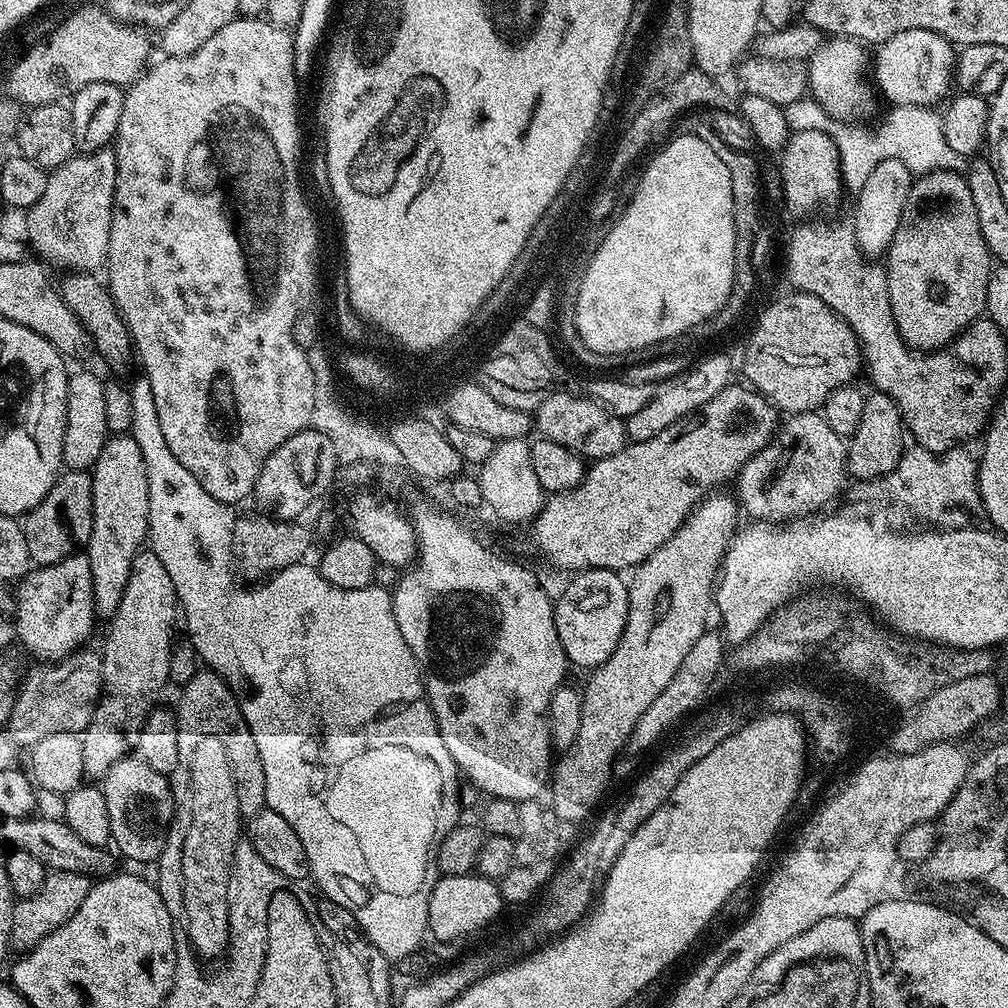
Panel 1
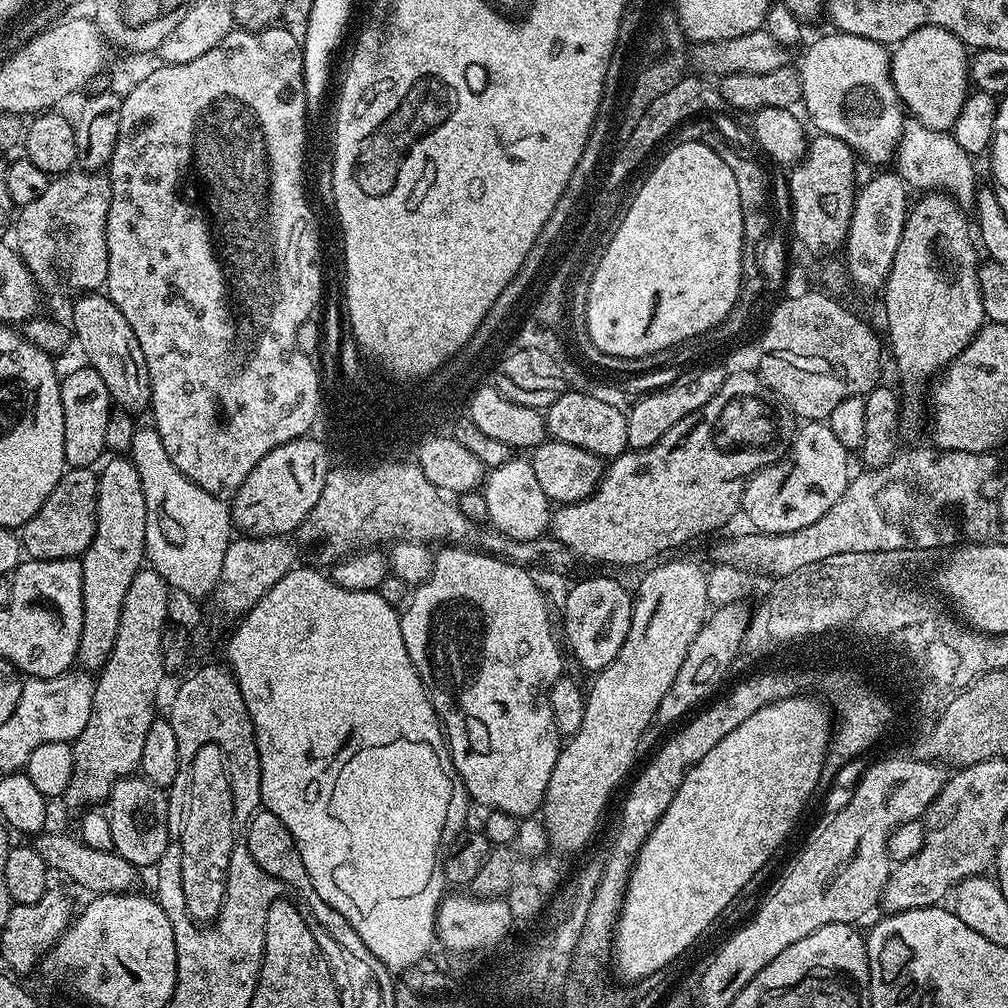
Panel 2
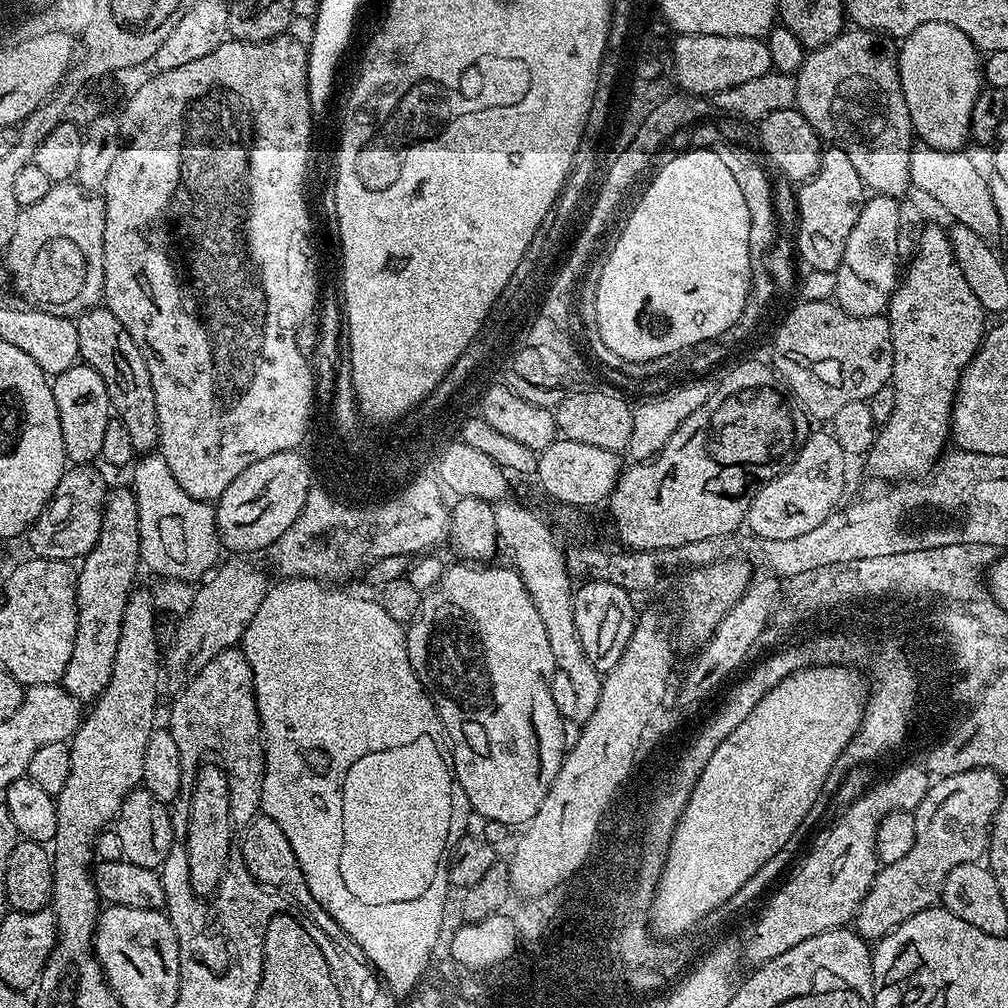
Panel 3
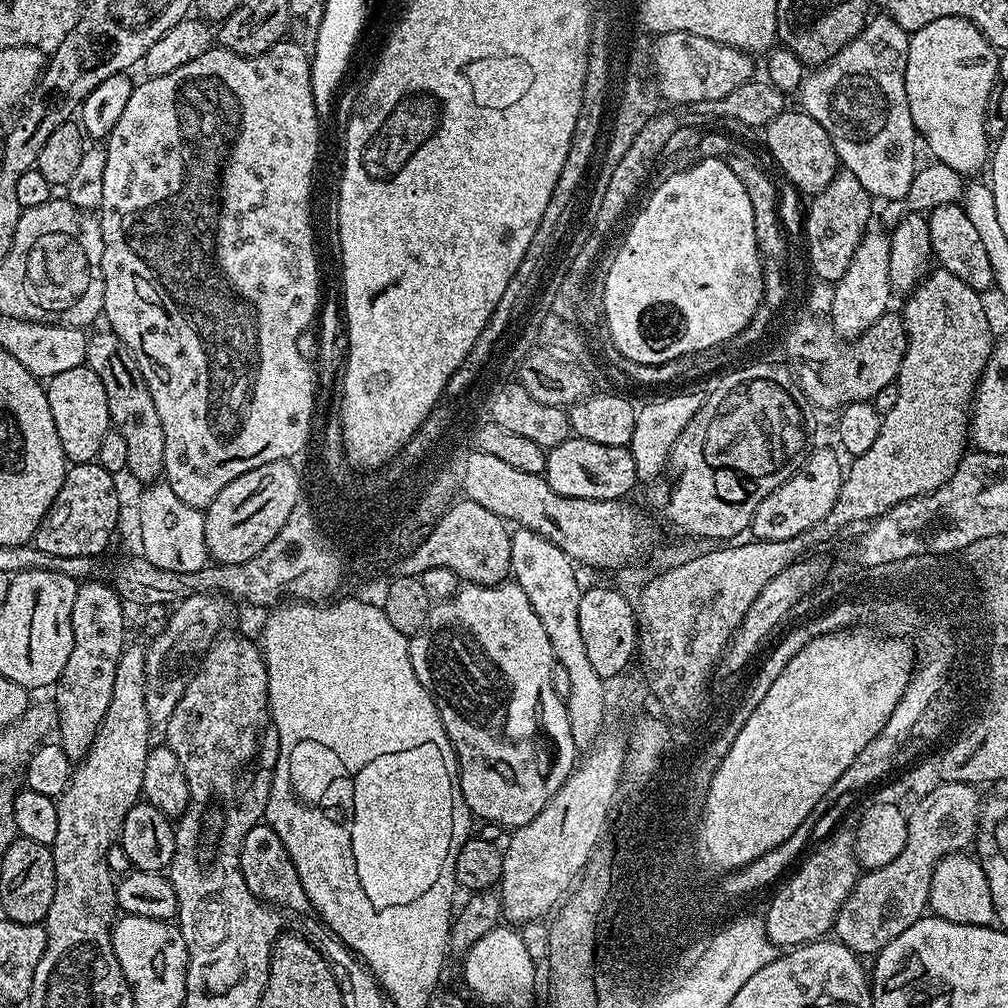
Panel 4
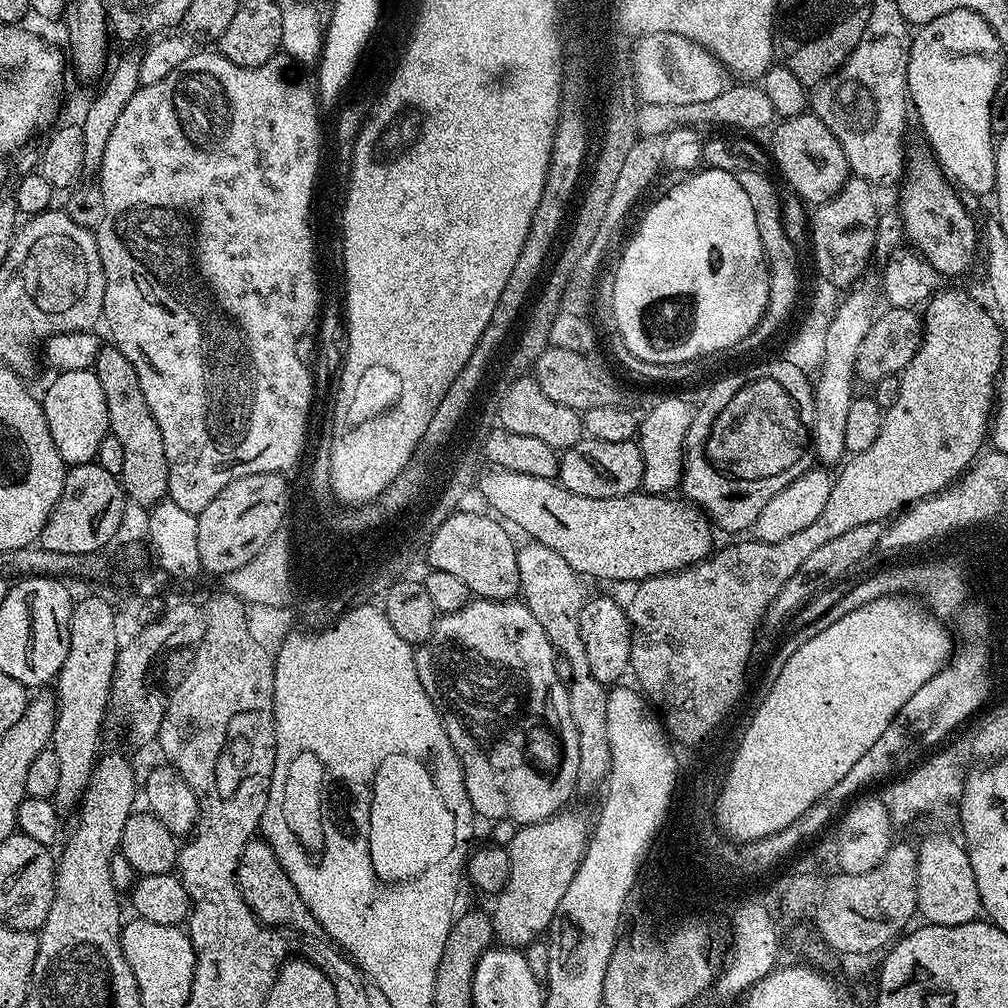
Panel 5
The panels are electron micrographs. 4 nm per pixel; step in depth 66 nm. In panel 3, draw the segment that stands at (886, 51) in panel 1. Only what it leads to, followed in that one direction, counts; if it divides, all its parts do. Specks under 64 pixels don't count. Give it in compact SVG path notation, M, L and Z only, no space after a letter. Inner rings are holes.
M926 22L926 26L918 26L910 35L903 37L901 48L898 48L900 66L900 85L906 98L906 106L910 110L912 131L920 136L929 148L937 148L943 152L959 152L970 140L970 118L974 110L974 102L982 90L982 56L976 44L970 42L958 26L950 26L946 22Z

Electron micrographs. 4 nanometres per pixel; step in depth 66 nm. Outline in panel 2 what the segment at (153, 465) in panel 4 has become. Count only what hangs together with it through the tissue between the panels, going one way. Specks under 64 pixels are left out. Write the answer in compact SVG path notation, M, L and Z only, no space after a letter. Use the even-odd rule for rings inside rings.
M88 290L77 296L80 297L72 304L70 321L75 343L84 347L91 368L102 374L102 382L106 382L106 390L112 396L113 405L133 414L147 413L152 402L152 379L142 346L138 346L138 337L134 330L130 330L126 314L122 314L122 310L118 310L118 306L114 306L114 302L103 291Z

